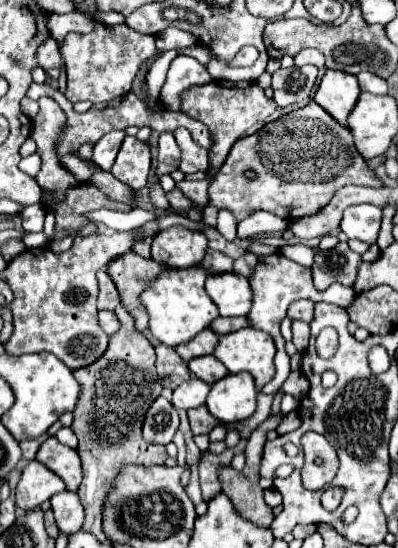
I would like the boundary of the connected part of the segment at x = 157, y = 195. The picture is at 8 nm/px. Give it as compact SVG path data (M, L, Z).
M160 184L154 186L154 190L152 190L152 202L154 202L154 210L157 211L165 211L170 206L166 198L166 193L160 188Z

